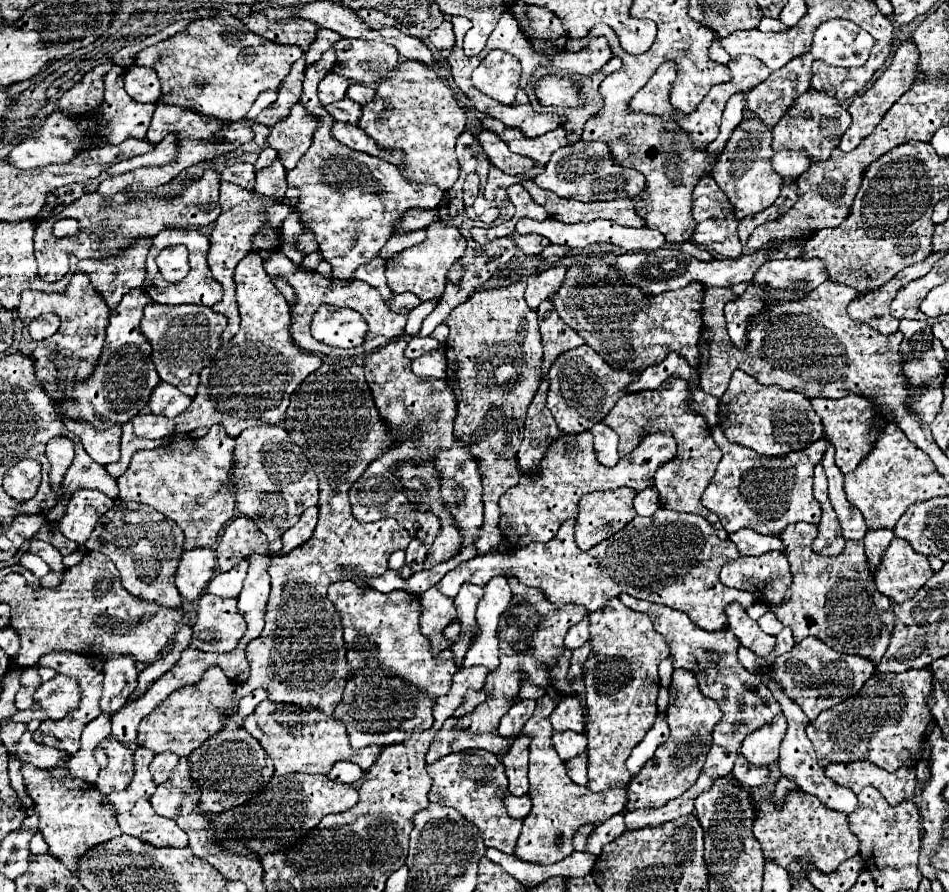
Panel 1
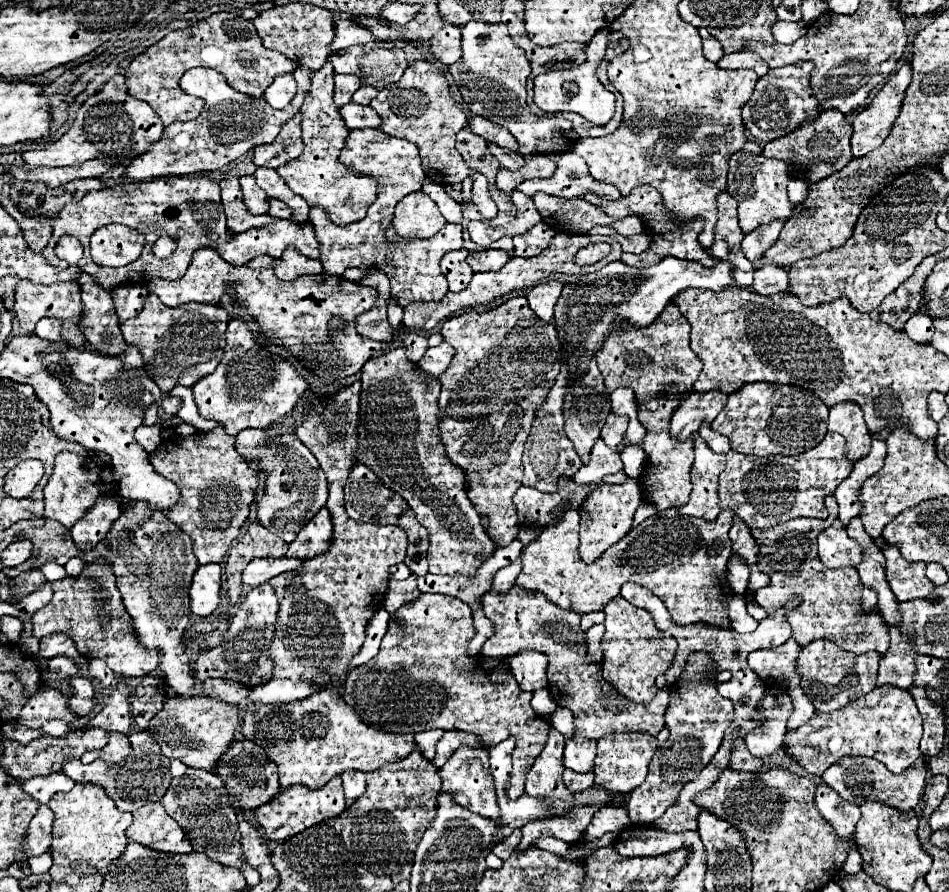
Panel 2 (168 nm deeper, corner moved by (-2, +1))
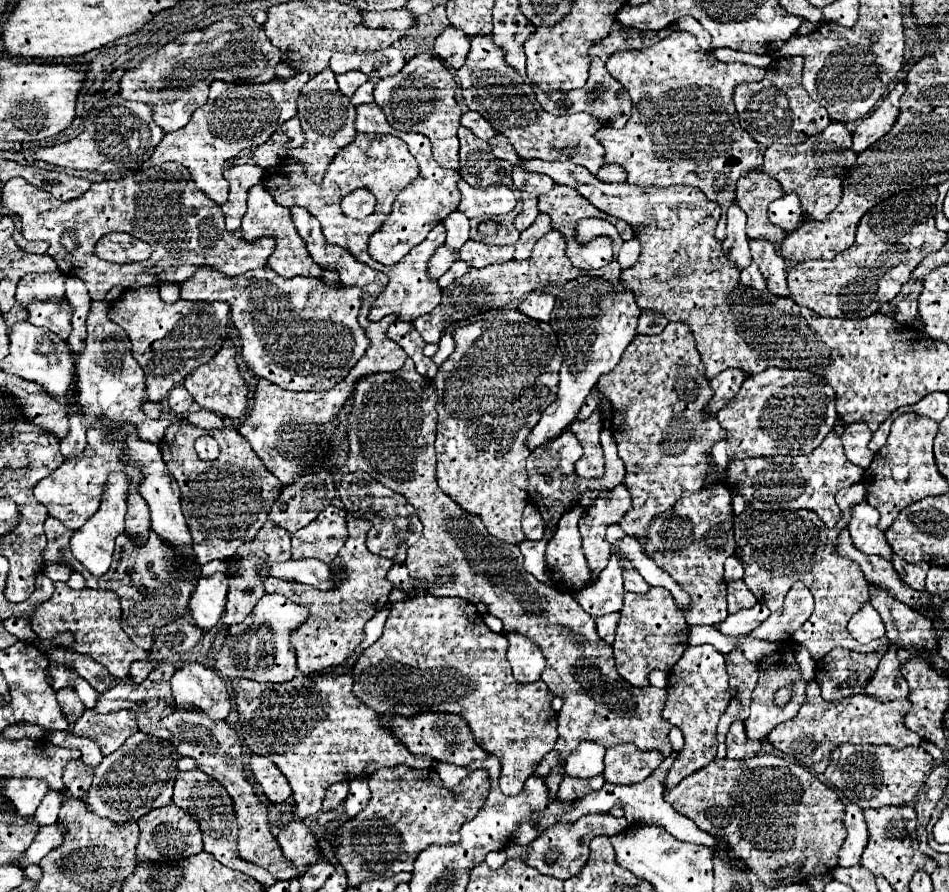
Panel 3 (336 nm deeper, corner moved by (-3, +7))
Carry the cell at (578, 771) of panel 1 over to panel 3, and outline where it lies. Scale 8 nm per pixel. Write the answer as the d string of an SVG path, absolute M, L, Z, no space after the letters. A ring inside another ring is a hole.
M567 774L563 776L563 782L559 786L557 798L561 800L575 800L581 794L587 794L591 790L599 790L605 784L603 776L593 776L593 778L569 778Z

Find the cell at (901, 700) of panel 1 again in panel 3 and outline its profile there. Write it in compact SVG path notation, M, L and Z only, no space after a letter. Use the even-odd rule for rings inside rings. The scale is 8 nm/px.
M815 680L807 684L807 702L799 708L797 716L789 722L777 726L769 734L769 742L797 760L799 766L809 768L811 772L823 774L831 760L831 750L843 742L849 744L887 744L893 748L919 746L921 736L913 734L905 726L905 714L909 712L909 698L893 700L893 702L875 702L869 694L855 694L845 698L843 702L825 702L821 698L821 690Z

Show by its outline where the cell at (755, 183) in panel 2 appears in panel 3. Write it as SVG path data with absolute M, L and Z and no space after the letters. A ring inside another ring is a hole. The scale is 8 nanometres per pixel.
M755 170L751 174L743 174L737 182L737 204L747 214L747 236L749 238L765 238L771 242L781 242L785 238L785 230L777 230L769 222L767 208L773 200L785 196L781 194L781 186L769 178L769 174Z

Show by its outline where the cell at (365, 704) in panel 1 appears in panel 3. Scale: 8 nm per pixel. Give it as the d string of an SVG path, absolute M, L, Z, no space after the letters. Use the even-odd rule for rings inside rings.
M431 594L413 596L391 606L381 638L369 646L353 666L353 694L377 714L413 718L421 712L451 712L463 716L471 726L477 744L485 752L501 758L501 792L505 796L517 796L535 766L555 746L557 712L549 704L553 694L543 680L533 684L515 682L505 650L507 636L491 632L471 602L465 602L463 598L437 598Z

